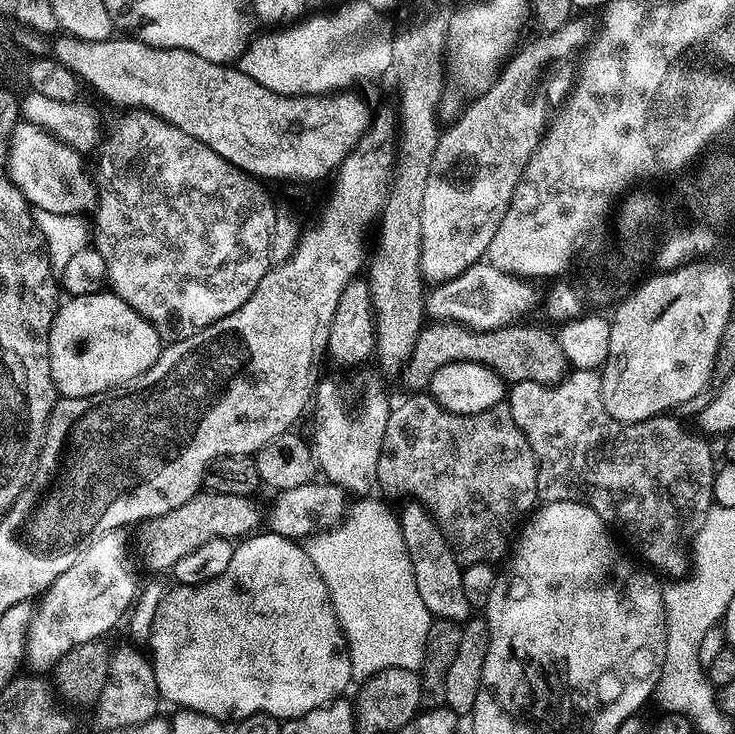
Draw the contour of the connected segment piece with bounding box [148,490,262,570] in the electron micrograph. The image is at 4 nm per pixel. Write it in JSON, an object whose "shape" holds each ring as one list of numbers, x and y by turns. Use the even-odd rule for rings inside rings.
{"shape":[[207,490,197,492,192,499,186,501,182,506,178,506,178,510,170,510,170,514,159,517,159,519,151,525,151,528,153,528,148,534,149,564,154,568,170,570,176,565,178,558,182,558,186,554,198,550,198,546,202,546,214,538,222,538,223,540,236,542,241,538,247,538,253,535,253,533,261,527,259,524,262,524,262,516,260,520,260,508,254,501,255,499,253,499,252,496,218,494,217,492,209,492]]}

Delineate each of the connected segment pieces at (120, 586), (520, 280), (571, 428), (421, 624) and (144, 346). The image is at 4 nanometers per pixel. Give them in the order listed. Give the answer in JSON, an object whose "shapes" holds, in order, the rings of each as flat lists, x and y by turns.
{"shapes":[[[115,528,98,537,93,544,84,551,66,570,66,574,58,574,58,578,41,595,41,604,37,605,31,622,31,630,28,632,26,657,27,663,35,673,44,674,51,671,64,655,74,646,82,646,82,642,90,642,107,637,108,631,129,615,130,609,137,603,136,591,140,588,140,580,136,577,136,564,128,560,128,535,122,528]],[[481,262,472,264,461,276,435,285,427,293,426,312,429,317,440,322,465,324,480,332,505,328,507,324,523,321,542,300,542,292,535,288,531,279,516,276,512,272,498,270,492,264]],[[590,368,569,371,555,384,518,382,507,389,506,403,510,414,514,414,514,422,518,422,536,455,536,494,544,504,577,500,590,506,590,510,598,513,605,524,617,533,620,531,632,543,631,551,653,573,661,577,674,576,670,578,689,575,690,549,698,530,702,530,702,522,706,522,708,512,714,506,712,487,718,469,718,461,712,457,712,448,699,431,691,432,672,414,656,416,637,424,618,422,606,410,606,402,602,402,600,372]],[[360,498,347,513,343,522,326,532,319,532,307,541,308,557,314,562,314,570,322,574,326,590,332,599,336,617,348,643,353,681,363,682,382,670,401,668,417,671,424,664,426,634,430,634,432,613,426,610,422,594,418,594,418,582,414,582,414,570,410,566,410,554,402,538,400,518,380,500]],[[111,290,68,296,50,326,50,374,61,397,86,398,138,378,160,356,162,341,152,323]]]}

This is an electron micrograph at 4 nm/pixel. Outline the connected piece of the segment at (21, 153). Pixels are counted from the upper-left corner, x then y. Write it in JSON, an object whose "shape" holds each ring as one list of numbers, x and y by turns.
{"shape":[[21,122,14,126,12,140,8,144,8,177,22,190,22,194,28,199,29,205,33,209,50,211,53,214,64,216,77,216,91,213,96,206,96,182,93,173,84,165,85,157,81,153,75,152,70,146,66,146,58,138,54,138,46,130,38,126]]}

